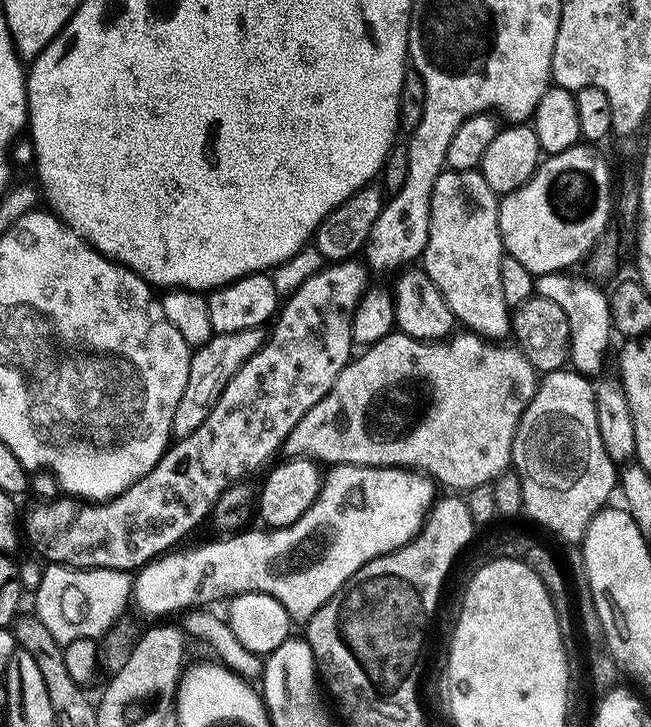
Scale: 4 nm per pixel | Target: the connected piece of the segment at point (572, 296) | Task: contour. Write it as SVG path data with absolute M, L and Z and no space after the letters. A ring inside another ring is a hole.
M556 273L539 276L535 279L535 293L544 298L550 298L552 302L558 302L558 306L565 311L571 326L571 365L575 371L594 378L602 370L604 356L616 332L610 310L610 298L606 292L603 293L592 283L572 275L574 274Z

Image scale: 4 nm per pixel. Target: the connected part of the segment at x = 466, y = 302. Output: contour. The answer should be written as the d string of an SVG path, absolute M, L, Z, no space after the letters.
M478 170L444 171L433 192L431 238L422 258L424 271L447 300L457 321L467 331L493 342L507 341L512 333L512 308L506 302L502 287L501 266L505 257L500 230L500 198L490 189L483 173Z

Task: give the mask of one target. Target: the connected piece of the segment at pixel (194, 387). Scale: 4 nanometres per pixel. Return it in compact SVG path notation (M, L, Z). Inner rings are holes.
M255 328L229 336L213 335L210 343L193 351L186 394L183 395L173 420L172 434L177 441L182 442L186 438L190 438L190 434L194 434L194 430L198 430L198 426L202 426L202 422L206 422L206 418L210 418L214 406L218 406L218 402L226 388L230 386L231 380L242 370L244 364L250 362L264 348L265 343L265 329Z

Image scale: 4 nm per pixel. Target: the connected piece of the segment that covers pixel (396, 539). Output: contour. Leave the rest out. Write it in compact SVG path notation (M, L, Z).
M342 465L333 467L329 472L332 473L323 477L314 506L310 506L310 510L306 510L306 514L302 514L302 518L294 522L294 526L273 531L273 541L254 541L253 552L244 556L244 569L236 568L232 576L228 576L228 546L222 540L204 544L201 548L192 548L189 552L173 551L140 569L134 580L135 609L138 608L144 616L172 618L175 617L172 616L175 612L188 614L193 610L204 610L212 606L208 604L220 604L225 599L224 604L230 594L256 593L268 596L270 600L277 599L293 621L310 621L367 564L380 556L405 548L428 523L428 513L438 499L436 481L415 470Z

